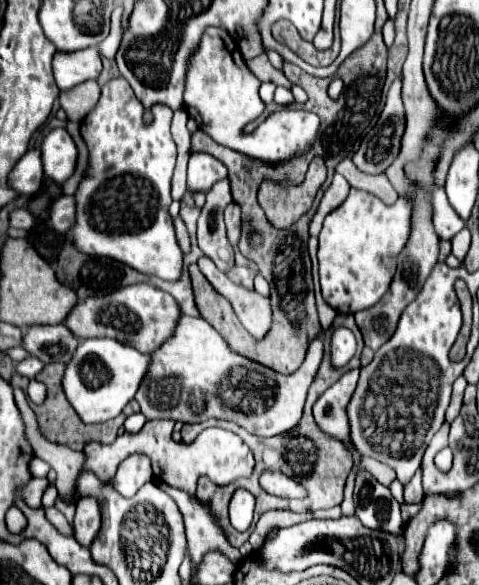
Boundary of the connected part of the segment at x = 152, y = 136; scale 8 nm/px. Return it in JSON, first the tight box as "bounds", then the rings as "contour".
{"bounds":[66,78,184,282],"contour":[[[114,78],[102,88],[96,108],[82,122],[82,136],[90,150],[90,170],[76,192],[78,218],[66,238],[72,236],[74,246],[86,254],[114,258],[142,274],[176,282],[182,276],[184,256],[174,232],[172,216],[164,208],[164,194],[170,194],[170,180],[176,163],[176,144],[170,136],[172,110],[164,104],[154,104],[150,108],[150,124],[144,122],[144,112],[146,108],[138,102],[134,90],[130,90],[130,84],[124,78]]]}

